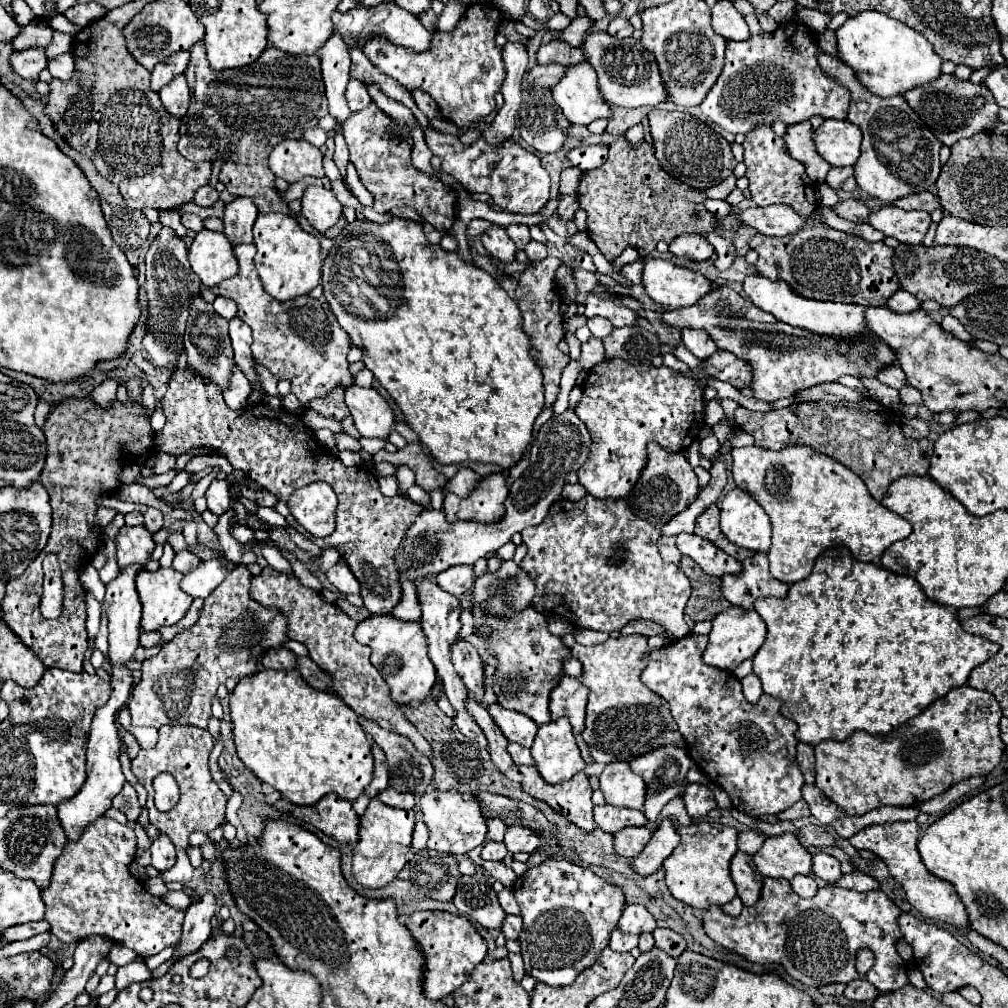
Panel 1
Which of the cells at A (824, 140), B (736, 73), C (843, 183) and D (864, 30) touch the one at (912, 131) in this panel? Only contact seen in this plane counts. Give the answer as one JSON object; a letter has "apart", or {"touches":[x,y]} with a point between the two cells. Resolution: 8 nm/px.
{"A":{"touches":[861,140]},"B":{"touches":[838,80]},"C":{"touches":[855,177]},"D":{"touches":[864,83]}}

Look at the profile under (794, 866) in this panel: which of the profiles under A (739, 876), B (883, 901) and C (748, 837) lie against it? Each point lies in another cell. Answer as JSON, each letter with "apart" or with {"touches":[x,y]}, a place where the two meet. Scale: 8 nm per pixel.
{"A":{"touches":[755,867]},"B":{"touches":[778,877]},"C":{"touches":[761,845]}}

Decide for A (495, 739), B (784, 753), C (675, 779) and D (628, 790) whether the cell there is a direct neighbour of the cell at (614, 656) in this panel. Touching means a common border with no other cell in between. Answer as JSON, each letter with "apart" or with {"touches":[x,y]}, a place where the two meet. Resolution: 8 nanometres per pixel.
{"A":"apart","B":{"touches":[663,699]},"C":{"touches":[657,750]},"D":{"touches":[617,760]}}

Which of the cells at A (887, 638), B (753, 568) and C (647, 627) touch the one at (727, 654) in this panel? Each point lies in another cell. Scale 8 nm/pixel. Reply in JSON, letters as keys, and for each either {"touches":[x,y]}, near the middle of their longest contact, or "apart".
{"A":{"touches":[766,629]},"B":{"touches":[741,607]},"C":"apart"}

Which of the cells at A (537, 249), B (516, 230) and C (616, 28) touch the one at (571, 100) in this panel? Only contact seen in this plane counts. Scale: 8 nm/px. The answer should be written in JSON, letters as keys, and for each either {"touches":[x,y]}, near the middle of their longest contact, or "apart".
{"A":"apart","B":"apart","C":"apart"}

